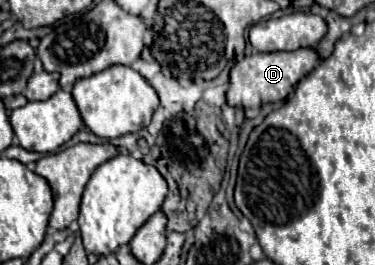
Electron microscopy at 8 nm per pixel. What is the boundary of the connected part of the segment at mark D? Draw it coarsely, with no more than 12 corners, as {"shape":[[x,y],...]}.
{"shape":[[314,47],[252,53],[230,71],[228,105],[284,101],[320,63]]}

